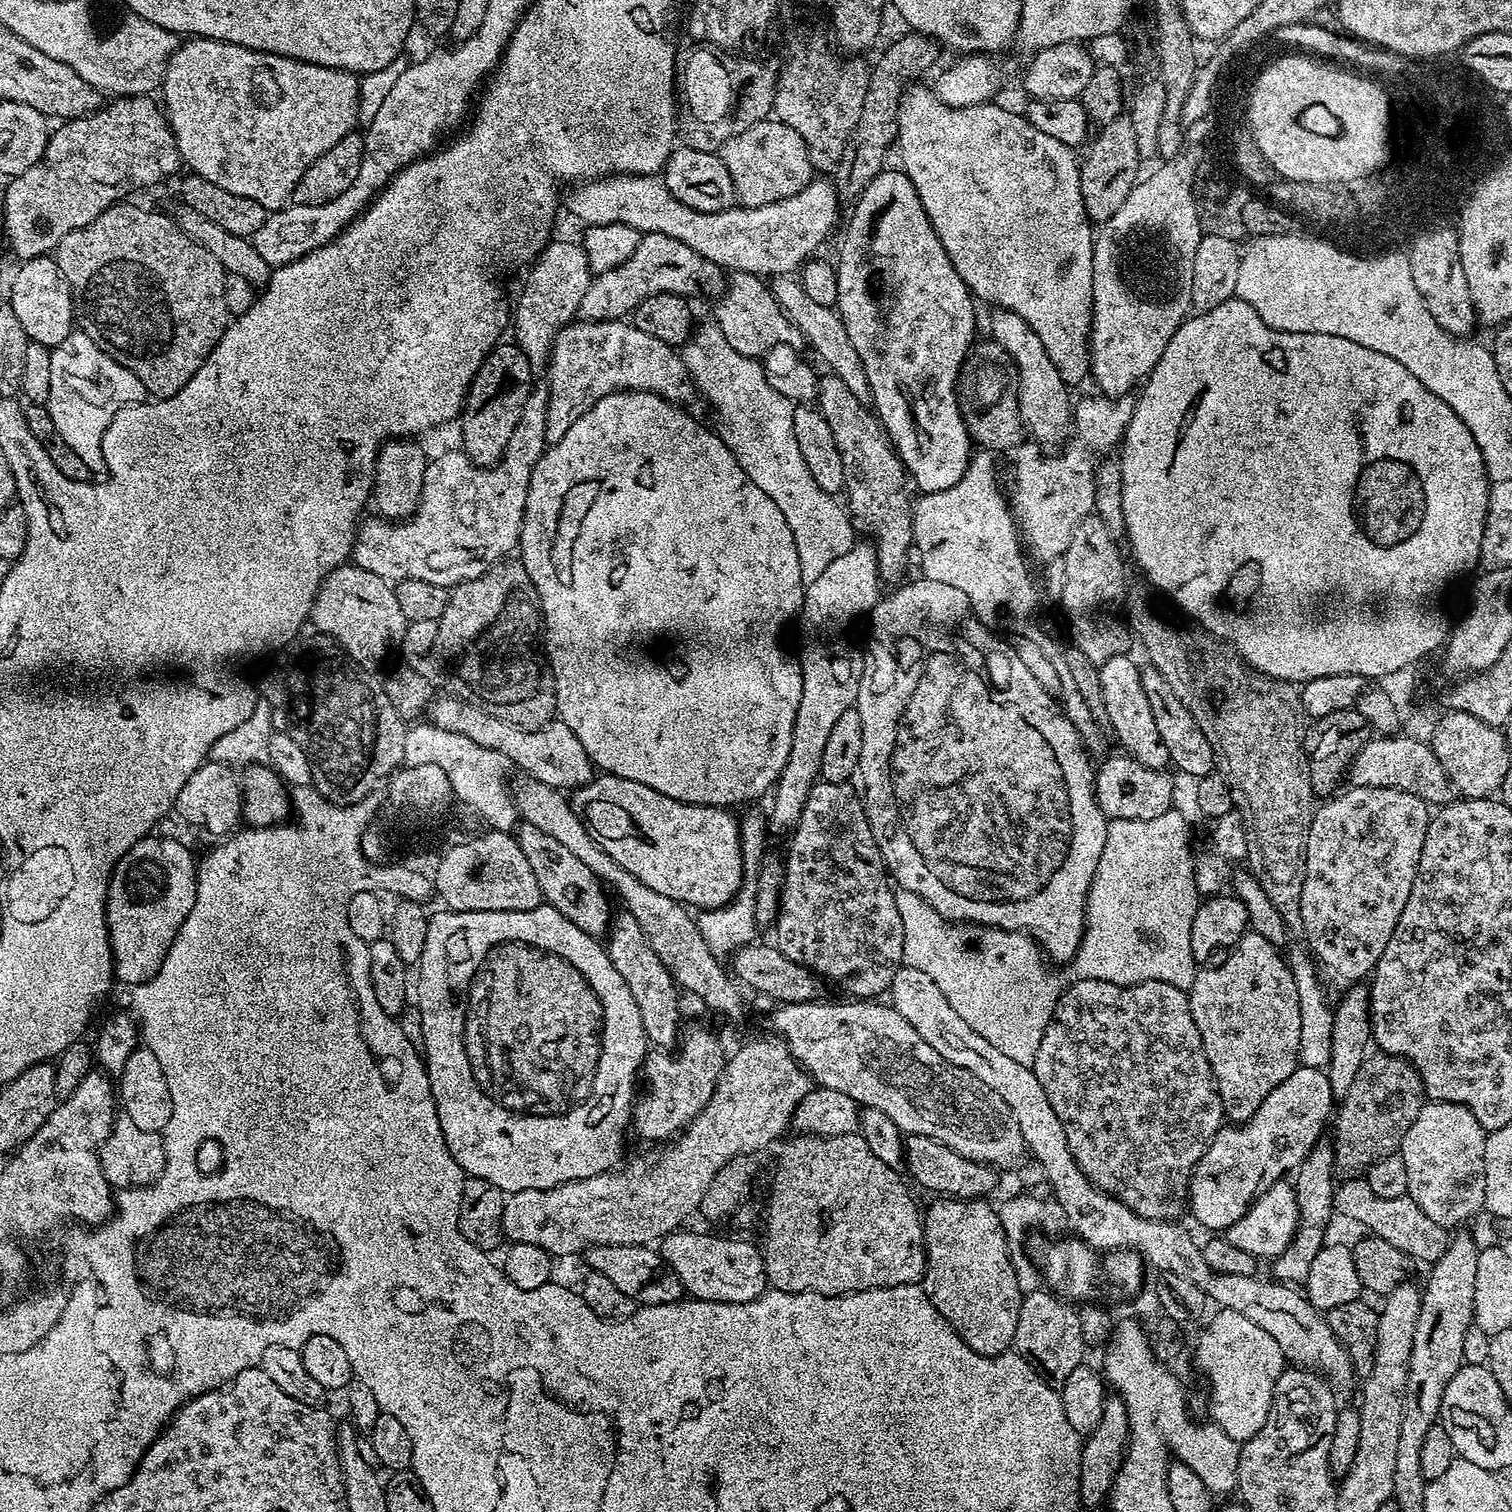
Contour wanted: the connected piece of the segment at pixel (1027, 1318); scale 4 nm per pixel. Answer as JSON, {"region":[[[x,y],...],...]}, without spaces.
{"region":[[[1039,1290],[1025,1295],[1022,1310],[1018,1310],[1018,1330],[1014,1334],[1014,1351],[1017,1356],[1030,1362],[1032,1369],[1040,1373],[1049,1384],[1053,1386],[1064,1384],[1066,1378],[1070,1378],[1070,1374],[1074,1374],[1076,1367],[1085,1363],[1086,1360],[1086,1356],[1084,1356],[1086,1347],[1079,1311],[1065,1297],[1051,1290]]]}

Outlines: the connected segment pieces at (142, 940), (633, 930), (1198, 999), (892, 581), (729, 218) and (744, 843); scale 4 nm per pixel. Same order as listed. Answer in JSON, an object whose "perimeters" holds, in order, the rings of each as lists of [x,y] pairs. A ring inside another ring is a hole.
{"perimeters":[[[[149,834],[144,839],[132,847],[129,852],[116,863],[116,869],[112,871],[112,880],[108,883],[108,901],[106,902],[106,918],[108,919],[108,935],[112,938],[112,962],[114,965],[114,976],[117,981],[120,980],[127,986],[135,986],[146,982],[150,978],[154,978],[154,974],[158,974],[158,970],[162,966],[162,962],[166,958],[166,954],[170,950],[170,946],[174,942],[174,938],[178,934],[178,930],[182,926],[182,922],[186,922],[186,914],[190,914],[190,910],[194,910],[194,898],[196,897],[196,869],[198,867],[197,857],[192,857],[192,852],[180,840],[171,840],[168,836],[156,836],[157,834]]],[[[626,910],[615,913],[606,936],[606,947],[610,962],[614,962],[614,970],[622,974],[622,982],[630,986],[630,994],[634,994],[634,1002],[638,1006],[638,1014],[642,1014],[642,1026],[648,1036],[649,1045],[660,1050],[668,1050],[681,1039],[680,1016],[682,1017],[682,992],[676,979],[662,966],[662,958],[654,954],[642,926],[634,920],[634,914]]],[[[1245,931],[1225,956],[1228,957],[1217,968],[1201,967],[1187,993],[1190,1014],[1202,1034],[1202,1046],[1210,1062],[1212,1079],[1216,1082],[1225,1117],[1232,1122],[1243,1122],[1255,1114],[1258,1106],[1262,1106],[1266,1094],[1286,1082],[1300,1064],[1302,1010],[1298,1010],[1298,989],[1294,986],[1294,974],[1285,953],[1262,938],[1262,934]]],[[[831,374],[820,376],[818,407],[826,422],[830,422],[830,430],[834,430],[834,440],[842,454],[847,511],[855,529],[870,535],[867,537],[876,548],[881,581],[890,586],[897,585],[904,578],[908,552],[914,544],[914,504],[911,499],[908,501],[908,492],[904,489],[904,463],[892,447],[880,417],[865,401],[854,398],[854,394],[846,390],[842,378]]],[[[613,174],[573,187],[576,189],[568,196],[568,208],[578,219],[585,220],[585,225],[624,223],[641,234],[666,234],[680,239],[723,269],[771,278],[795,273],[795,268],[799,269],[831,234],[840,216],[841,197],[837,185],[835,188],[828,180],[831,179],[813,178],[805,188],[798,190],[798,194],[766,206],[737,206],[721,212],[703,212],[678,202],[659,175]]],[[[752,804],[745,807],[739,815],[740,849],[742,850],[743,880],[735,898],[729,904],[722,907],[703,909],[697,915],[696,925],[699,933],[706,940],[707,948],[719,958],[725,957],[725,953],[732,954],[739,948],[751,943],[757,936],[758,925],[756,922],[758,874],[761,870],[761,862],[767,855],[766,842],[770,837],[768,817],[761,805]]]]}

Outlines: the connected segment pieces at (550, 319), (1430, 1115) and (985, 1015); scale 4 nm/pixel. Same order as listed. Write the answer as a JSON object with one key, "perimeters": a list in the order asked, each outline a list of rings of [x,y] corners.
{"perimeters":[[[[559,238],[549,241],[532,267],[518,304],[514,306],[512,331],[514,342],[527,356],[533,379],[540,380],[547,375],[553,340],[560,329],[577,317],[583,295],[589,290],[594,273],[583,245]]],[[[1445,1100],[1425,1102],[1410,1130],[1406,1130],[1406,1138],[1402,1138],[1398,1154],[1406,1166],[1408,1195],[1438,1226],[1459,1229],[1476,1211],[1484,1208],[1485,1135],[1483,1126],[1469,1108]]],[[[897,891],[896,901],[902,917],[904,964],[930,974],[950,1006],[990,1046],[998,1046],[1002,1054],[1031,1066],[1061,993],[1060,980],[1047,968],[1040,945],[1027,932],[949,922],[913,892]]]]}

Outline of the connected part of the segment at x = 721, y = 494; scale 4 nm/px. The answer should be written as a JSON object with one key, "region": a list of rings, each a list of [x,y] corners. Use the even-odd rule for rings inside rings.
{"region":[[[647,390],[642,392],[626,391],[615,392],[590,406],[570,430],[562,436],[558,443],[551,445],[538,458],[538,466],[534,468],[534,474],[530,480],[530,490],[526,496],[526,510],[524,511],[524,526],[520,531],[518,556],[526,566],[526,574],[530,574],[530,582],[540,595],[540,614],[542,617],[542,648],[546,653],[548,667],[552,670],[552,676],[556,680],[556,716],[574,734],[578,734],[578,742],[586,746],[586,754],[590,754],[593,765],[605,773],[621,776],[630,782],[642,782],[642,786],[650,786],[650,790],[658,790],[658,794],[666,794],[666,798],[674,798],[678,802],[687,804],[705,804],[715,808],[731,809],[732,804],[747,805],[756,802],[759,796],[767,797],[776,787],[776,779],[782,774],[786,766],[786,758],[790,758],[790,742],[794,734],[794,714],[798,714],[798,706],[802,702],[802,674],[800,673],[800,661],[784,649],[784,623],[795,617],[802,605],[804,605],[804,590],[806,585],[801,577],[801,567],[798,564],[798,551],[794,544],[794,536],[790,532],[790,526],[786,526],[786,518],[778,506],[774,506],[774,498],[770,498],[742,470],[738,458],[728,449],[726,442],[715,431],[711,432],[704,424],[699,424],[688,412],[683,412],[679,403],[668,400],[665,396],[659,396]]]}

